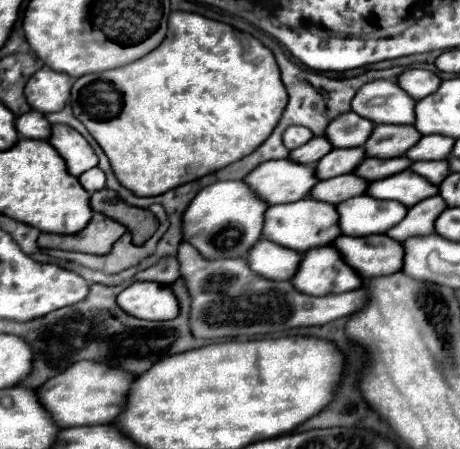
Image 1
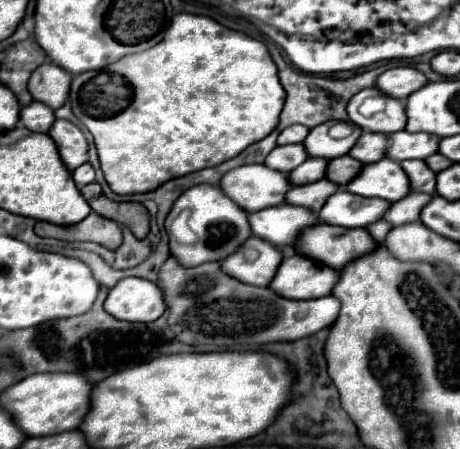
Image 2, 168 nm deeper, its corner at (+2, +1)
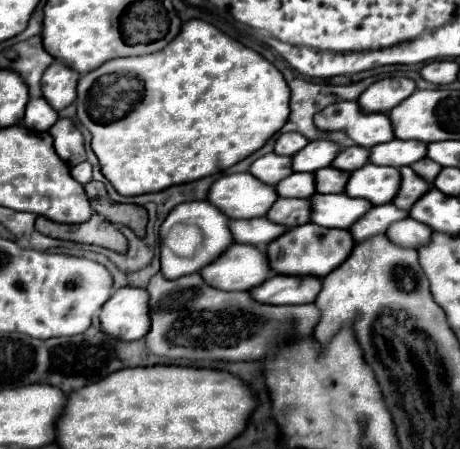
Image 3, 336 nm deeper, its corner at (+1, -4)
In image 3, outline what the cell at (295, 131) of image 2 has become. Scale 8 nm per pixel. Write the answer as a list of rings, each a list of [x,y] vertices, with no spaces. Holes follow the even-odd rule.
[[[287,132],[287,134],[281,134],[277,138],[277,144],[275,144],[275,154],[281,154],[281,156],[295,156],[301,148],[307,146],[307,138],[299,132]]]

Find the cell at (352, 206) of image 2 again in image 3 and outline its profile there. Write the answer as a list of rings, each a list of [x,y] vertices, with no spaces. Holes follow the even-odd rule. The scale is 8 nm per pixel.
[[[313,194],[315,214],[311,222],[325,228],[351,228],[363,214],[371,210],[371,202],[363,198],[351,198],[347,194]]]

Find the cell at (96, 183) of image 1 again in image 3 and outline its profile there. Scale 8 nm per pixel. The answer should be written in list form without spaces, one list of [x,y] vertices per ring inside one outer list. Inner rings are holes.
[[[81,162],[79,166],[73,166],[73,168],[71,168],[71,176],[73,176],[79,184],[91,182],[91,164],[89,164],[89,162]]]

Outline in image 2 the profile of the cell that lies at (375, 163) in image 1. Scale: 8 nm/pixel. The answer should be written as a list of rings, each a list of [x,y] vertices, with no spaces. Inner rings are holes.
[[[348,155],[338,157],[334,161],[328,161],[328,169],[326,169],[326,179],[334,181],[340,187],[346,187],[362,169],[364,165]]]

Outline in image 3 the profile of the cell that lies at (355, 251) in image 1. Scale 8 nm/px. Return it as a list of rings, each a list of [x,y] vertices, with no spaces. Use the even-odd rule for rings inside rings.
[[[309,222],[303,226],[291,228],[287,234],[283,234],[283,238],[277,238],[275,242],[271,242],[271,246],[267,248],[267,258],[271,262],[271,268],[277,274],[325,278],[341,262],[347,260],[353,246],[355,246],[355,240],[349,234],[349,230],[331,230],[331,228],[323,228],[323,226]]]

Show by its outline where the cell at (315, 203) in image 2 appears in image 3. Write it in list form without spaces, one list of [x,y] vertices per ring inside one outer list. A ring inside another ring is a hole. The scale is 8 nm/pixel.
[[[279,198],[267,212],[267,218],[289,228],[307,224],[311,222],[311,198]]]

